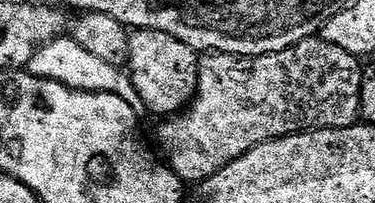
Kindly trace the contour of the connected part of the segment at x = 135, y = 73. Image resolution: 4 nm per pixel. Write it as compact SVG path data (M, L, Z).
M135 30L129 42L129 77L144 107L155 114L175 116L186 111L199 91L200 55L189 44L169 36L169 32Z

